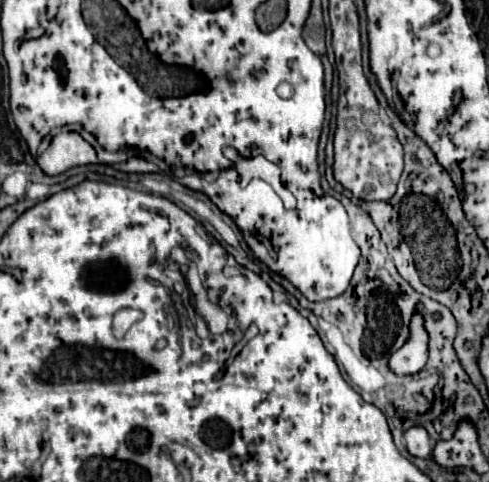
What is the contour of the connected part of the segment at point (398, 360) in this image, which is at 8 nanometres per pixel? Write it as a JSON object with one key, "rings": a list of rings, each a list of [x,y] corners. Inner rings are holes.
{"rings":[[[413,315],[413,319],[411,319],[411,337],[397,353],[391,355],[389,369],[395,375],[405,377],[407,373],[421,371],[425,363],[427,363],[427,333],[423,329],[421,315]]]}

